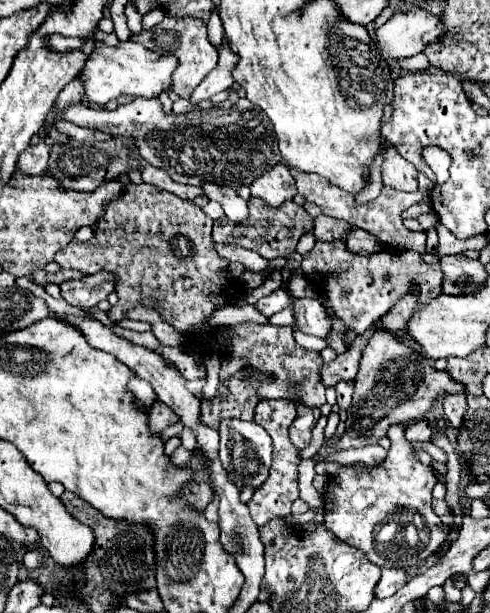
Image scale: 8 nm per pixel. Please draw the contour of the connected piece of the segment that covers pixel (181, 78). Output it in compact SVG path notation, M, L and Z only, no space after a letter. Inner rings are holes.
M165 16L161 24L157 24L155 28L151 28L147 32L141 32L137 36L137 42L149 50L157 50L157 52L177 56L179 66L177 66L177 72L173 72L173 88L171 90L179 98L191 98L193 90L217 66L217 58L219 58L215 46L207 38L207 26L203 26L199 20L193 20L193 18L177 20L177 18Z

